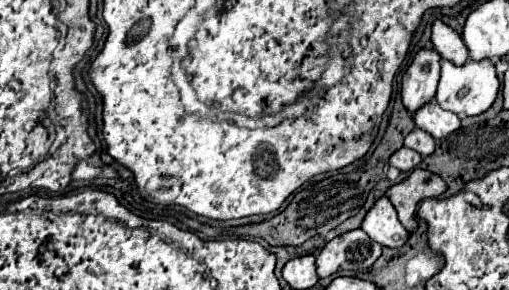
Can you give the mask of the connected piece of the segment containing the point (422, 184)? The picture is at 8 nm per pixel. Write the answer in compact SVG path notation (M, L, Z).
M415 168L403 182L393 184L387 190L387 198L393 202L401 224L411 232L417 228L415 212L417 202L423 198L435 198L445 192L445 182L427 170Z

